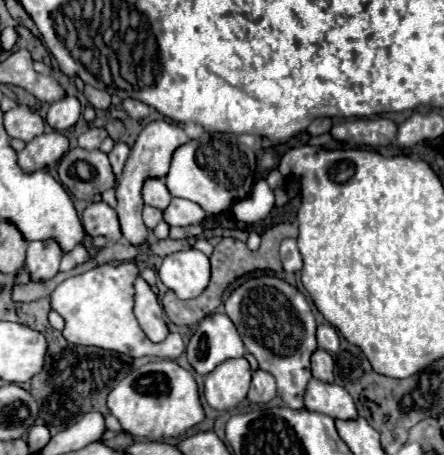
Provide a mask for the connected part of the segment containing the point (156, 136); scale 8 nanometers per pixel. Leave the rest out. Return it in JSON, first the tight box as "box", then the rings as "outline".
{"box":[116,121,188,245],"outline":[[[152,121],[148,123],[136,143],[132,145],[130,149],[130,155],[128,155],[128,161],[124,165],[124,171],[122,175],[118,177],[118,185],[116,185],[116,201],[118,201],[118,207],[116,207],[116,213],[118,213],[118,219],[120,219],[120,227],[122,227],[122,235],[132,243],[132,245],[142,245],[146,243],[146,225],[142,221],[142,207],[144,207],[144,201],[142,201],[142,185],[146,179],[150,177],[156,177],[156,179],[162,179],[166,177],[168,169],[170,169],[170,159],[172,159],[172,153],[188,143],[188,135],[184,133],[184,129],[178,125],[178,123],[172,123],[172,121]]]}

